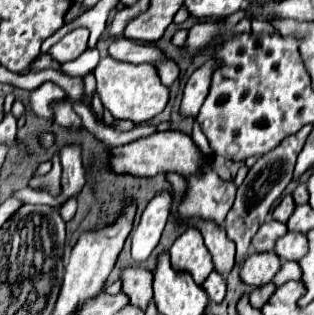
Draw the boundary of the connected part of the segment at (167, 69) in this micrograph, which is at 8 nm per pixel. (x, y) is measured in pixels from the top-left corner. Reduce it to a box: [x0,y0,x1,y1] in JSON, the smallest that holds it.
[156,61,180,87]

